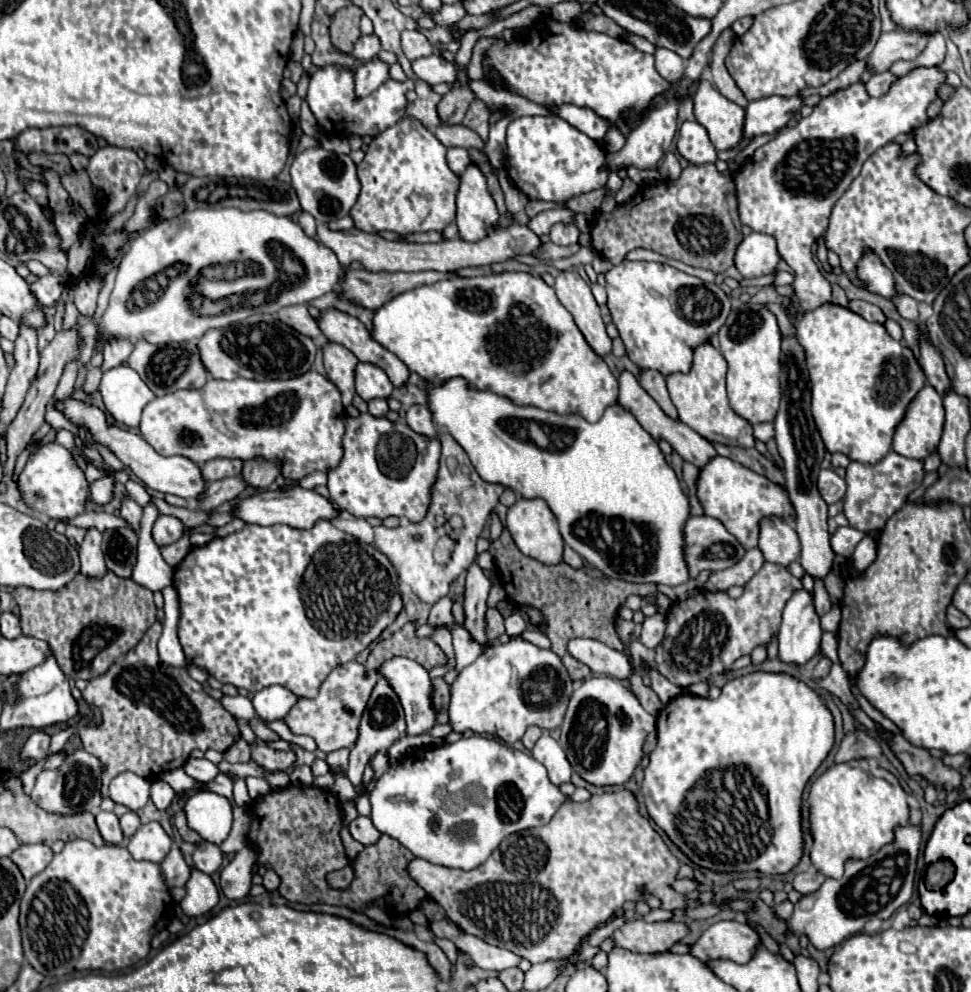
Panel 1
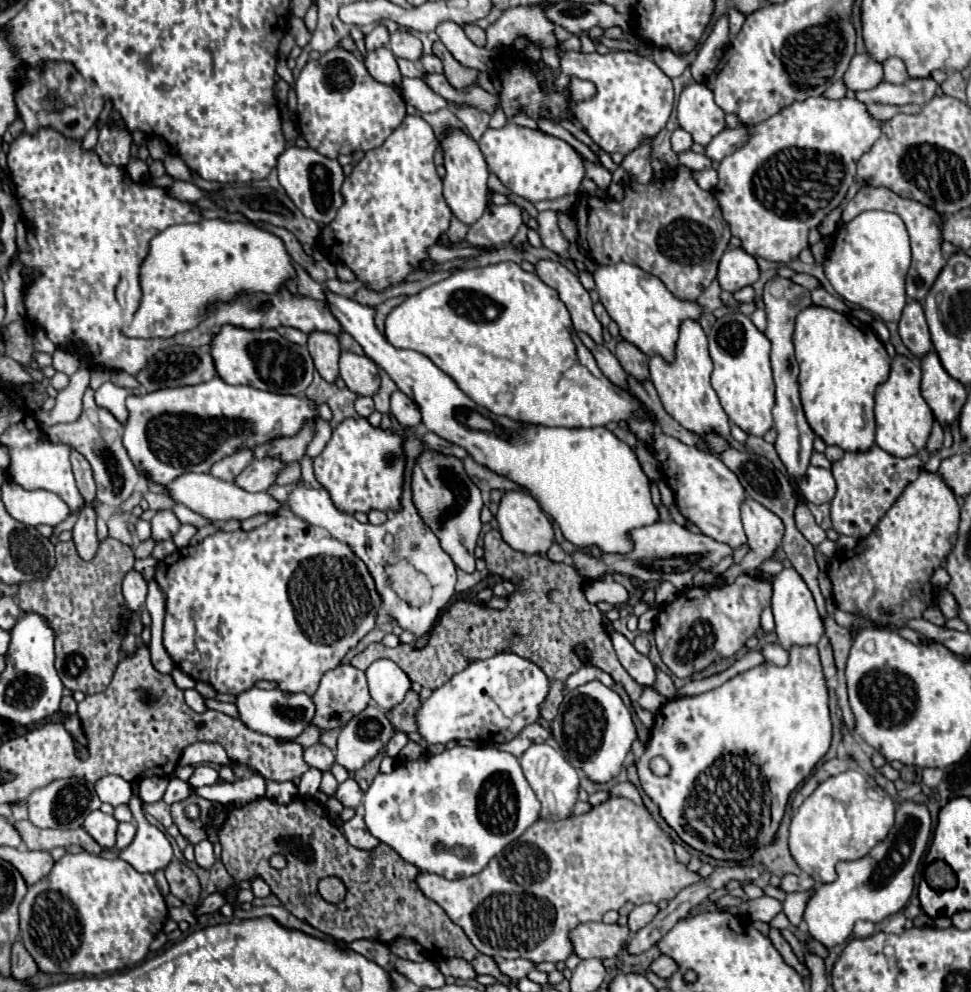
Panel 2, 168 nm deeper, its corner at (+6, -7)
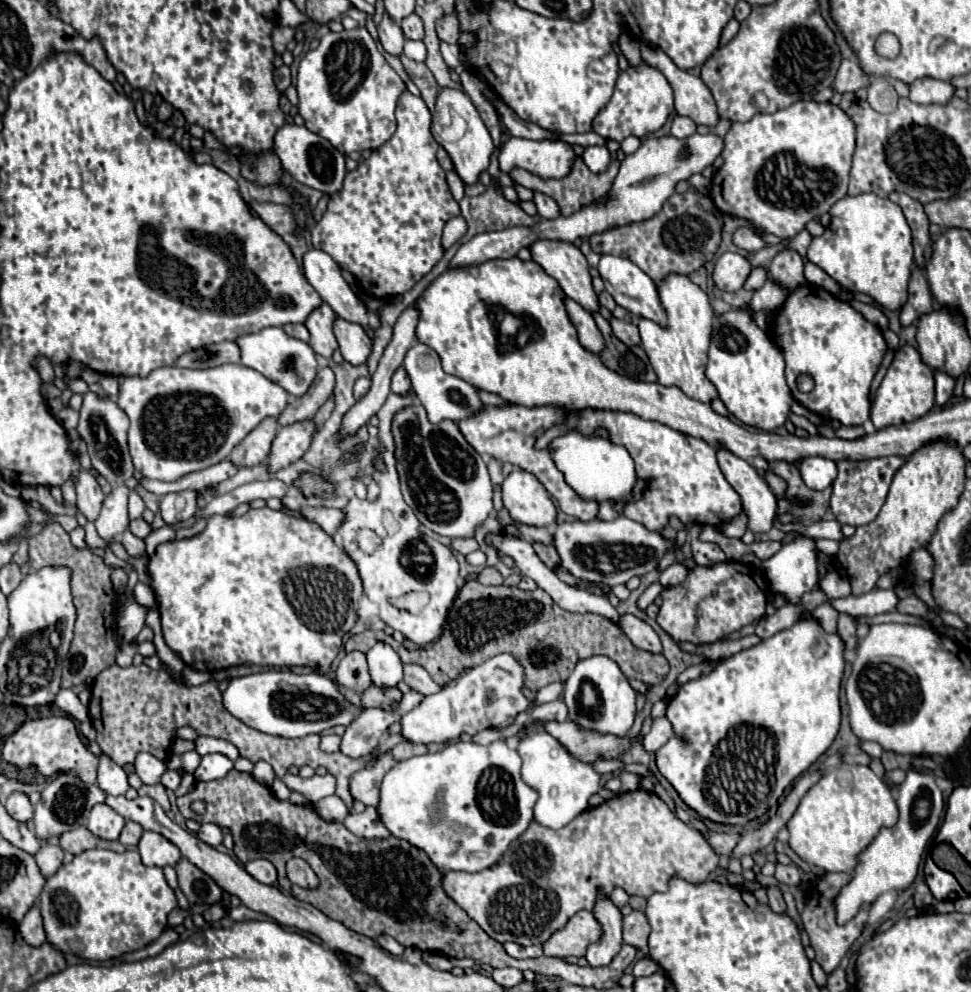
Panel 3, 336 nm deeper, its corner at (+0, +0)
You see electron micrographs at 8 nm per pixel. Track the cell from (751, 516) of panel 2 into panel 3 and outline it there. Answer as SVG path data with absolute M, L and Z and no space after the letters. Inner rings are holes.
M718 448L716 458L724 478L742 498L742 506L748 514L748 528L752 532L768 532L778 516L778 502L768 484L750 462L736 458L736 454Z

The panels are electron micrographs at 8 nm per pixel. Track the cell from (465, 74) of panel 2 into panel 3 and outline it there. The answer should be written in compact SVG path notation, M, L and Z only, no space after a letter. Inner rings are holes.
M444 14L442 18L436 20L436 32L438 38L448 42L448 44L456 44L460 38L460 28L458 28L458 18L456 14Z

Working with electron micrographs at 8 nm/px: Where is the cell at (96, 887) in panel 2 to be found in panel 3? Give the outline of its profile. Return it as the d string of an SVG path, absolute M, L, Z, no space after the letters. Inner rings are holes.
M86 850L74 856L70 864L64 864L52 878L46 880L40 894L40 912L44 918L46 938L64 954L74 954L86 960L112 960L126 952L140 950L154 942L166 928L168 914L176 908L176 896L166 884L162 868L144 866L138 850L126 850L122 854L112 850Z

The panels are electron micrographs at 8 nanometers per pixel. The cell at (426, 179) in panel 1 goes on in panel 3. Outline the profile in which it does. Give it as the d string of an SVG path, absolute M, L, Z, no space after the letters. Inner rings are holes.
M404 90L398 100L396 122L398 128L394 136L378 150L374 150L370 158L360 162L356 170L346 174L342 188L332 196L324 216L312 228L314 248L330 254L342 270L356 278L358 288L362 288L362 292L372 298L404 294L424 274L428 274L444 254L440 244L444 224L460 214L458 202L448 190L446 172L436 160L438 142L430 132L432 114L428 112L424 100Z

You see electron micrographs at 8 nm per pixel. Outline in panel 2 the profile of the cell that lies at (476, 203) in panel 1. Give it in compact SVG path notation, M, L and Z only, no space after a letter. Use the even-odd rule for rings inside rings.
M452 131L446 135L446 139L440 141L442 149L444 149L444 167L446 167L446 177L444 177L444 199L448 203L448 207L452 209L454 217L458 217L458 221L462 221L464 225L472 225L474 221L478 221L482 217L482 213L488 207L488 165L478 149L478 143L460 133L460 131Z

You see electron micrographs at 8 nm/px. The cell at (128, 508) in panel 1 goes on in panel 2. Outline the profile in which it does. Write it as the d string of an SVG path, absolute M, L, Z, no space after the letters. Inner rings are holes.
M90 387L84 393L84 411L78 421L44 429L44 435L50 441L66 443L66 445L78 449L90 461L94 479L96 479L96 487L98 487L96 501L102 505L110 505L110 507L120 507L132 495L136 483L140 481L140 475L122 445L122 429L124 427L112 417L112 413L108 413L106 409L100 409L94 403L94 391Z

